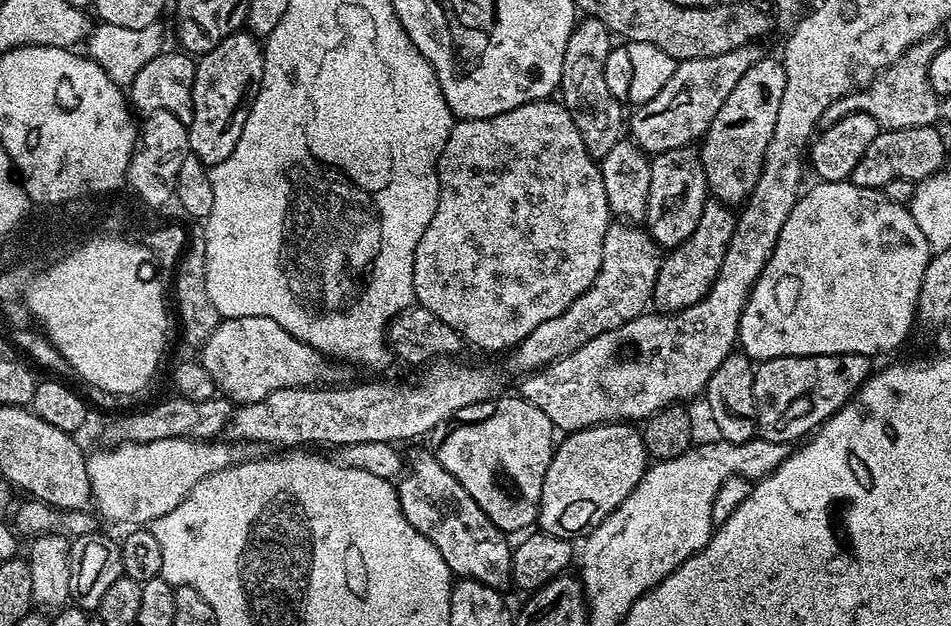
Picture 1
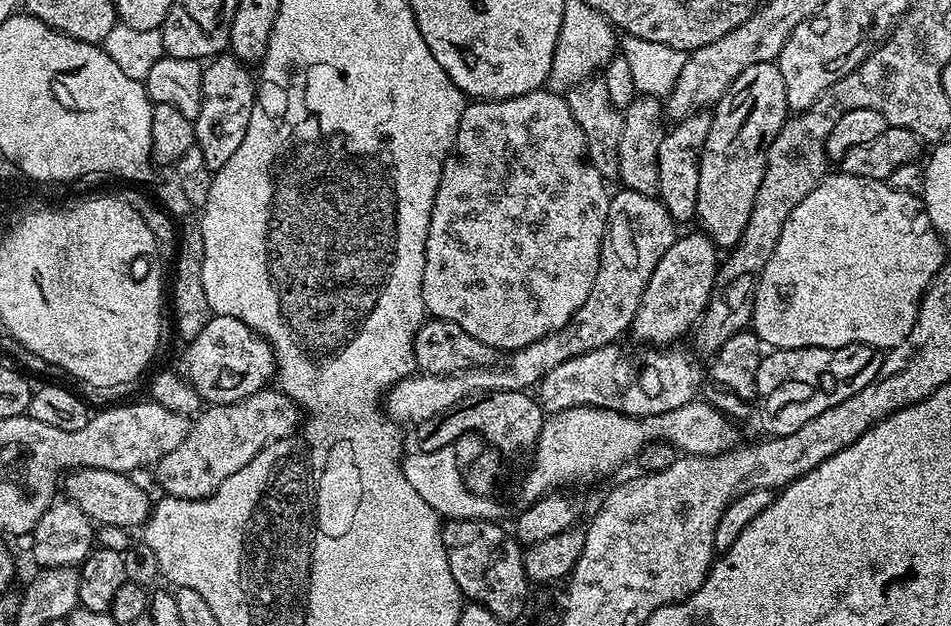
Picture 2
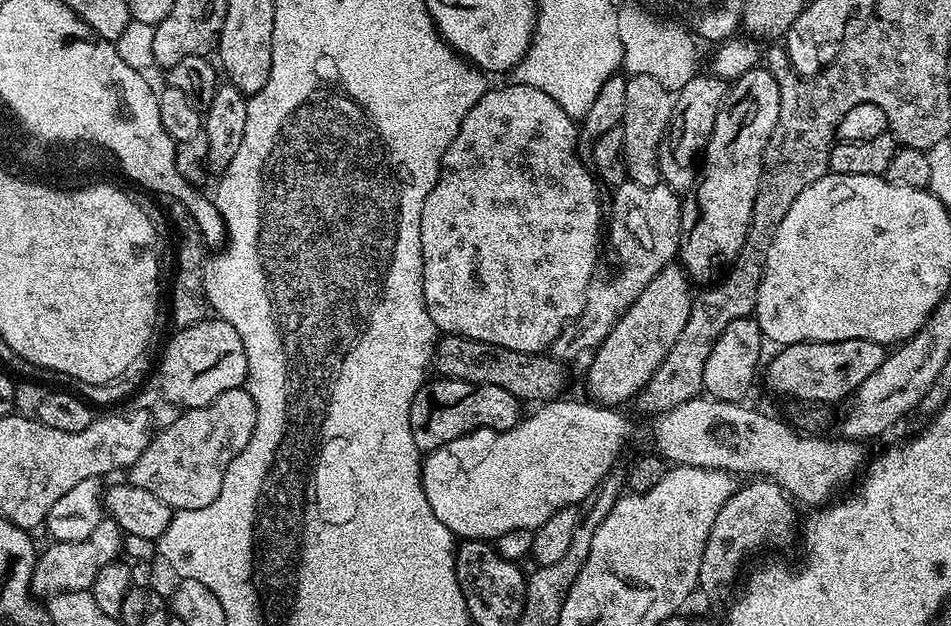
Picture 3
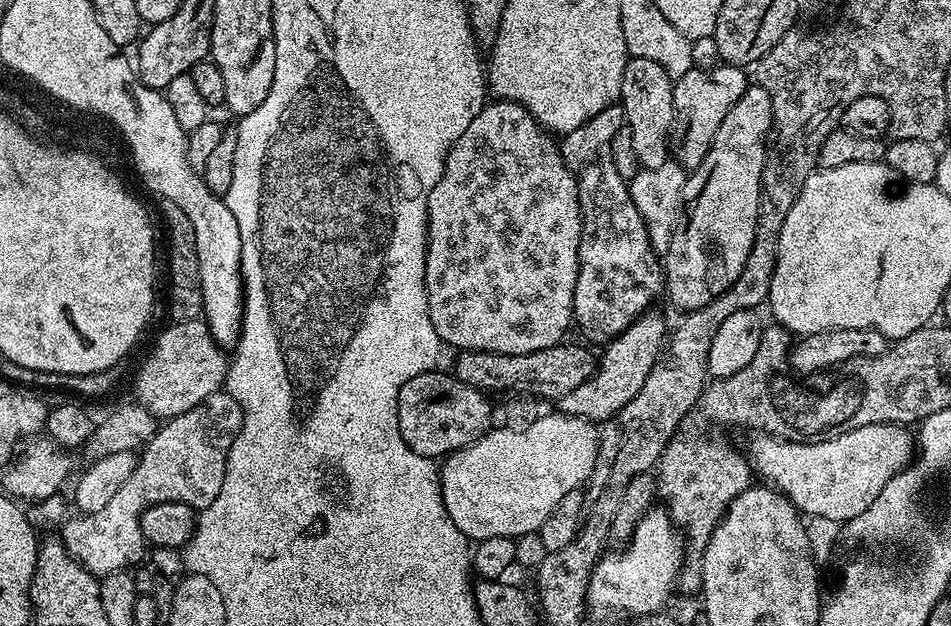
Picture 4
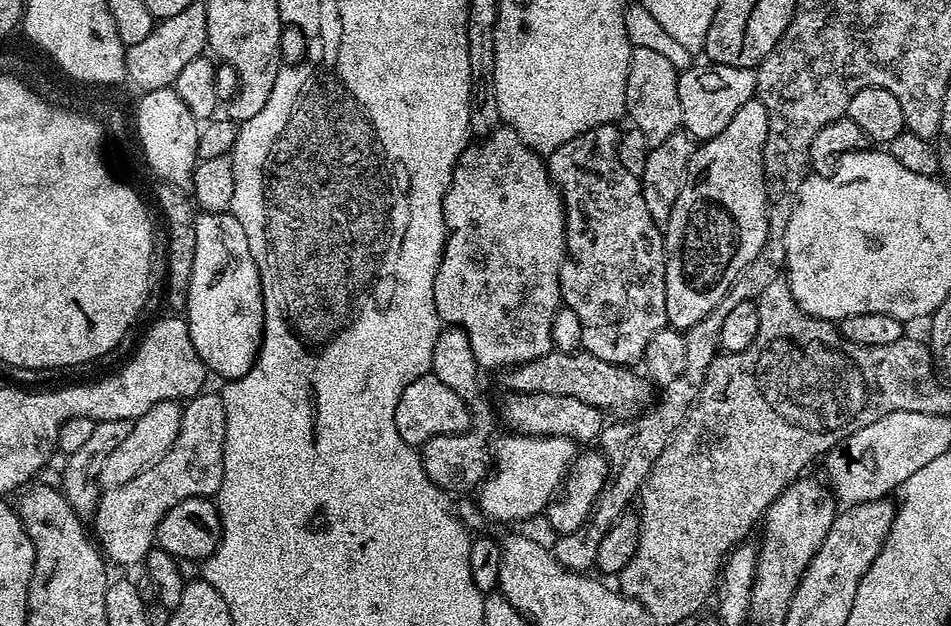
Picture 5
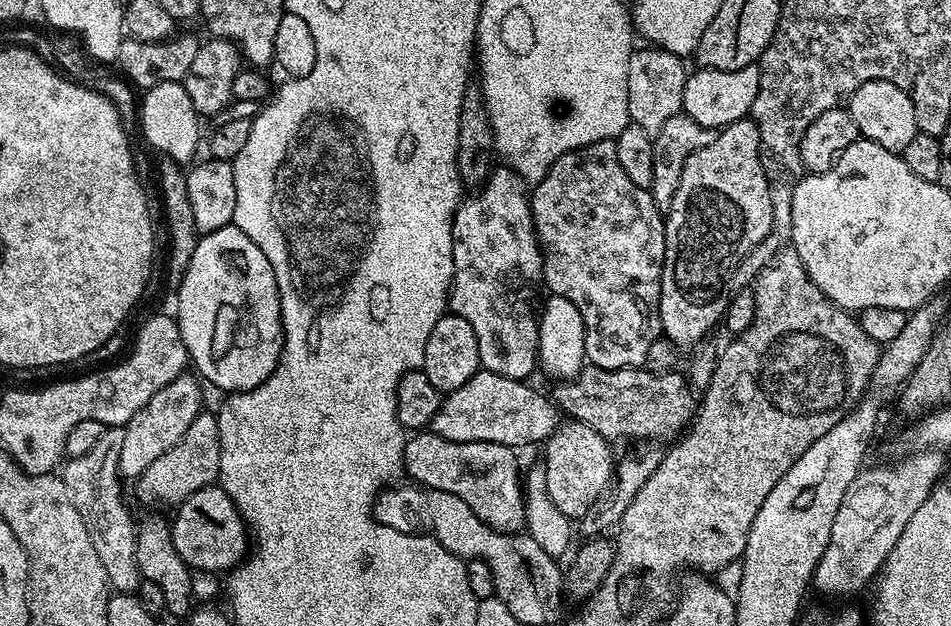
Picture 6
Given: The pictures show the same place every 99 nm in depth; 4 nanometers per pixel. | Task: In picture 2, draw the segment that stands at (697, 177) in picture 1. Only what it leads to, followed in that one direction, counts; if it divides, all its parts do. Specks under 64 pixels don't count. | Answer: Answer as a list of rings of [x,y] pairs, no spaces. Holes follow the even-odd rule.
[[[701,110],[685,120],[673,123],[665,131],[658,146],[658,198],[666,206],[673,220],[692,220],[698,206],[698,174],[700,155],[706,146],[706,134],[710,134],[712,112]]]

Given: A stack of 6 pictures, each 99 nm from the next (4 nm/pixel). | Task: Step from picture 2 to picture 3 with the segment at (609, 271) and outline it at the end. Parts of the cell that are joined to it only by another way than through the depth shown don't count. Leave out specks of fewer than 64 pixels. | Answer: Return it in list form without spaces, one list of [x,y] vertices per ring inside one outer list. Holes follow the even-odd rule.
[[[625,180],[612,195],[612,230],[607,231],[606,240],[612,243],[620,265],[612,281],[594,278],[586,294],[586,306],[578,318],[574,318],[554,338],[550,352],[557,360],[576,360],[583,352],[591,353],[614,330],[614,326],[634,306],[638,294],[650,286],[650,278],[658,274],[667,264],[677,259],[682,239],[682,196],[670,185],[658,183],[654,186],[638,186],[638,182]]]

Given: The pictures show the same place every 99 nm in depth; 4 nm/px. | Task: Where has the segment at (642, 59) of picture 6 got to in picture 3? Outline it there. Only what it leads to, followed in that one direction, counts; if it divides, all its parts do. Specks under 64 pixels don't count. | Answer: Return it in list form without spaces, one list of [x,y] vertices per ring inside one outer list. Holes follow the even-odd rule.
[[[629,75],[626,79],[626,114],[624,115],[624,161],[628,179],[638,186],[654,186],[660,179],[660,143],[668,134],[672,117],[673,93],[662,82],[645,76]]]

